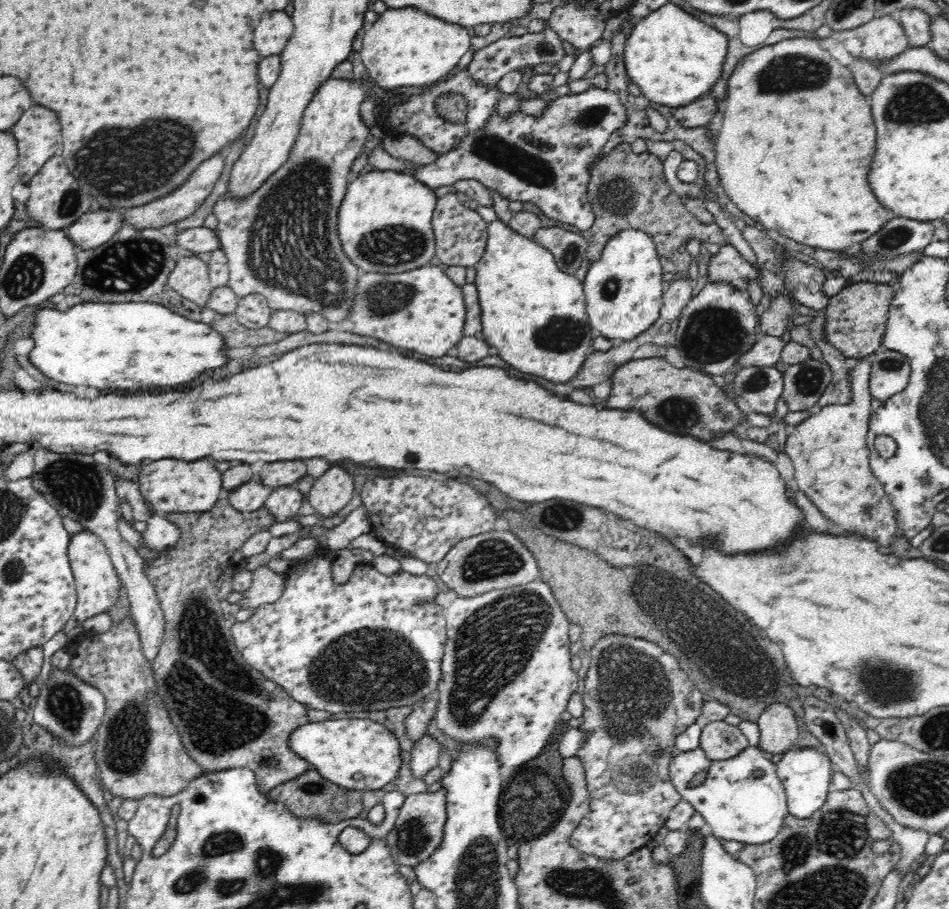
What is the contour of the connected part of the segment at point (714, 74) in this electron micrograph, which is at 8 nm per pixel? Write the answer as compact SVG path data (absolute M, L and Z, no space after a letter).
M668 1L634 25L630 36L625 38L622 60L626 76L639 86L644 98L680 108L710 95L710 86L722 74L726 52L728 35Z

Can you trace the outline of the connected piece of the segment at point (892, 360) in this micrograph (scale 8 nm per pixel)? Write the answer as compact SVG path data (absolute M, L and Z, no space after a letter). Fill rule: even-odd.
M881 349L869 358L872 364L870 394L882 402L907 387L911 376L911 363L898 351Z

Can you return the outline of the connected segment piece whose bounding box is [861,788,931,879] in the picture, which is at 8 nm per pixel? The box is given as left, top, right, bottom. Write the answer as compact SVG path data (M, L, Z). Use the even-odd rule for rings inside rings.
M864 788L861 794L868 802L868 807L872 808L872 811L889 827L892 839L901 847L901 858L896 866L896 871L903 879L914 860L925 852L931 834L922 830L906 828L894 821L893 817L878 804L869 788Z

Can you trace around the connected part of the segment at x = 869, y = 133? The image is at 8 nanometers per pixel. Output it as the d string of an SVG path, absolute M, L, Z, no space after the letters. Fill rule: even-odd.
M797 37L782 40L772 46L765 43L756 48L754 52L750 52L742 62L738 62L732 74L734 76L728 76L730 78L730 98L726 98L726 106L724 106L724 114L722 114L724 122L722 122L720 134L714 138L715 165L718 169L721 186L744 214L748 214L763 224L764 230L776 230L782 236L787 236L800 244L838 252L858 246L866 238L874 236L888 220L895 217L895 214L888 212L886 206L882 206L878 202L878 198L872 194L872 188L868 182L868 174L872 168L872 156L876 150L876 124L872 120L872 110L868 106L870 98L856 88L854 75L850 69L842 66L824 47L820 47L818 39ZM800 84L802 84L802 96L792 96L796 92L796 88L800 88Z

